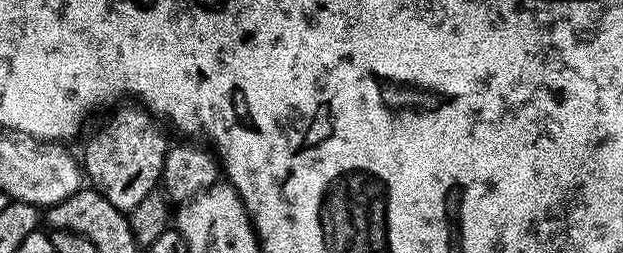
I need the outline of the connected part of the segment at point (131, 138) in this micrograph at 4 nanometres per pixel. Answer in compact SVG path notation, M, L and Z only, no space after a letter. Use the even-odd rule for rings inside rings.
M133 106L115 108L102 127L91 135L82 156L82 167L89 182L92 181L91 186L107 197L116 209L127 213L140 205L161 182L164 159L170 148L152 114L141 106Z

